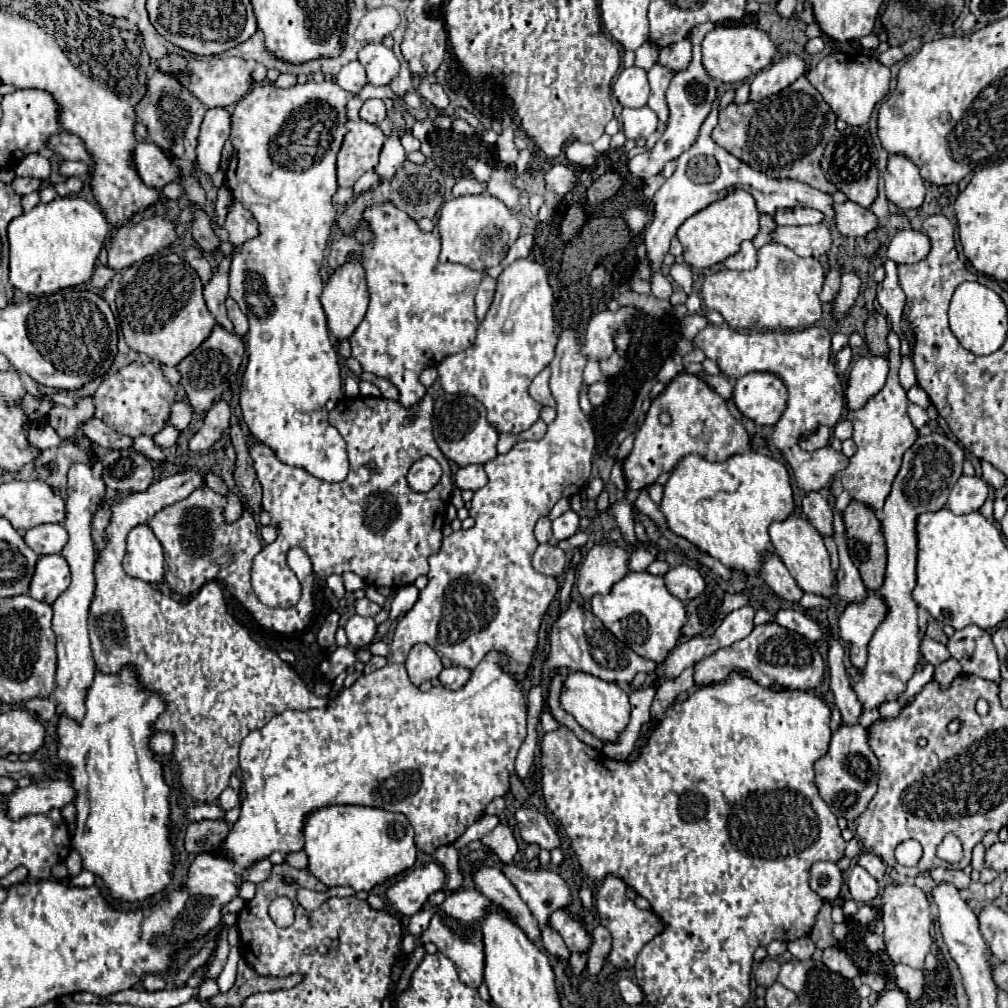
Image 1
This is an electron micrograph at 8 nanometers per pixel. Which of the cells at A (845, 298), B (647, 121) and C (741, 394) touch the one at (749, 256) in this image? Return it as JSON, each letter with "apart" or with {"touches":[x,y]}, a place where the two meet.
{"A":"apart","B":"apart","C":"apart"}

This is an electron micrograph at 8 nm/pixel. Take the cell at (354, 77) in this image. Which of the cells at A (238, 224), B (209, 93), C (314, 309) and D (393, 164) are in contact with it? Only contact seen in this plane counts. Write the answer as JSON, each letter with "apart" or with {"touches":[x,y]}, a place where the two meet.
{"A":"apart","B":"apart","C":{"touches":[341,86]},"D":"apart"}

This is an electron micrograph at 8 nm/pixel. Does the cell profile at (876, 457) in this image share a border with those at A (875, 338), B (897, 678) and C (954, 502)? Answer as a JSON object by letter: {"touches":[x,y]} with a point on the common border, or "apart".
{"A":{"touches":[887,344]},"B":{"touches":[897,473]},"C":"apart"}

